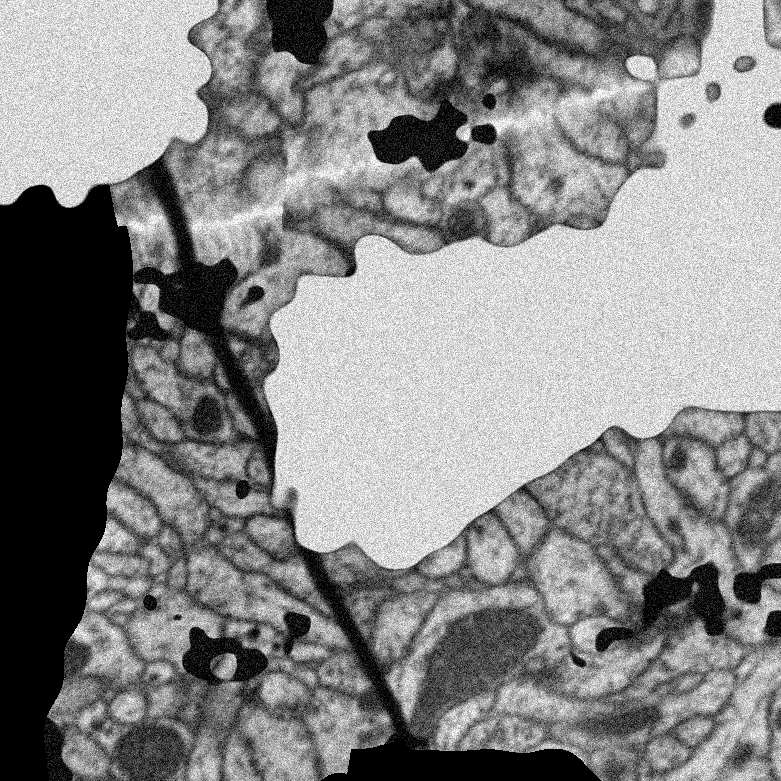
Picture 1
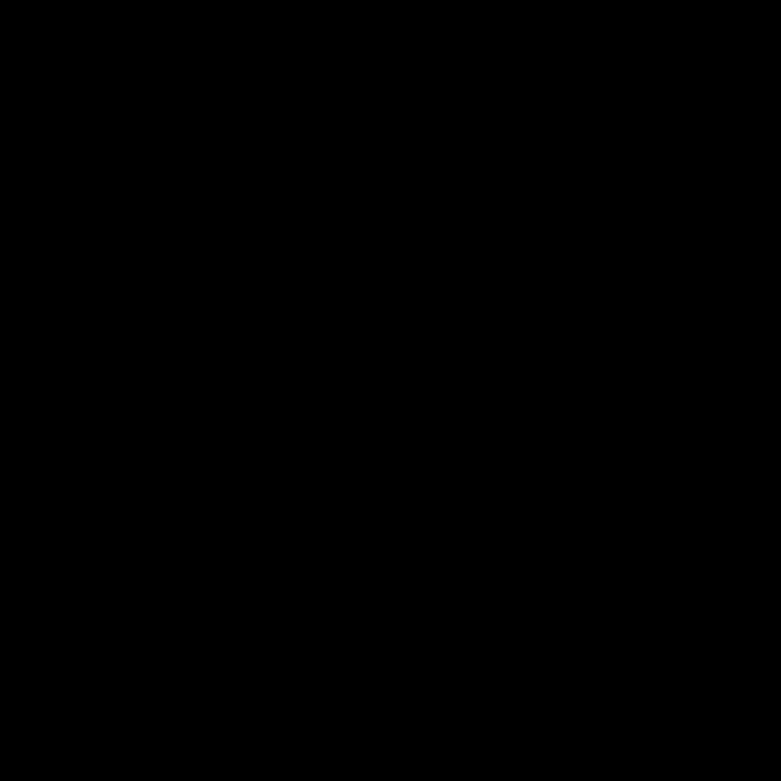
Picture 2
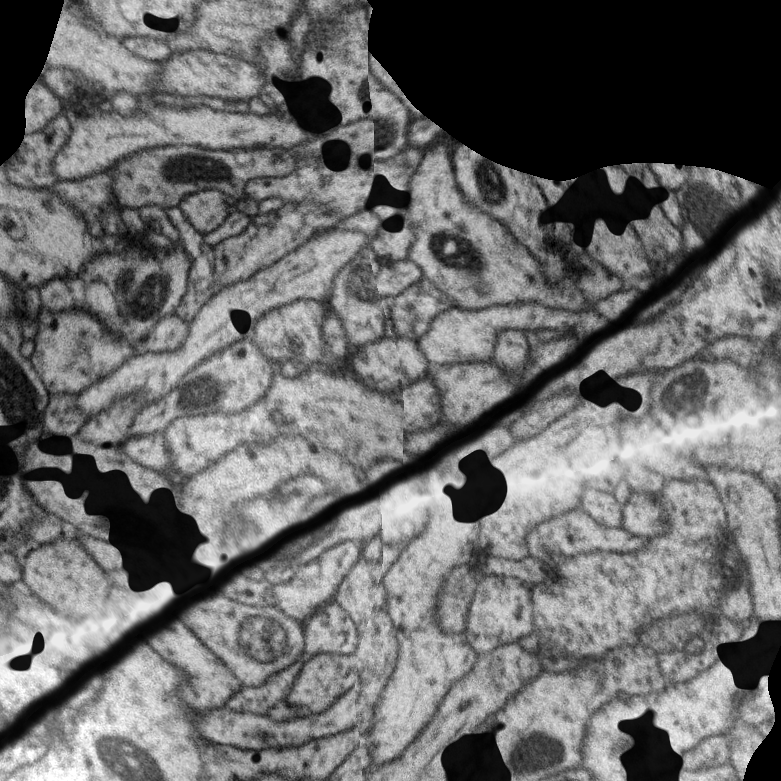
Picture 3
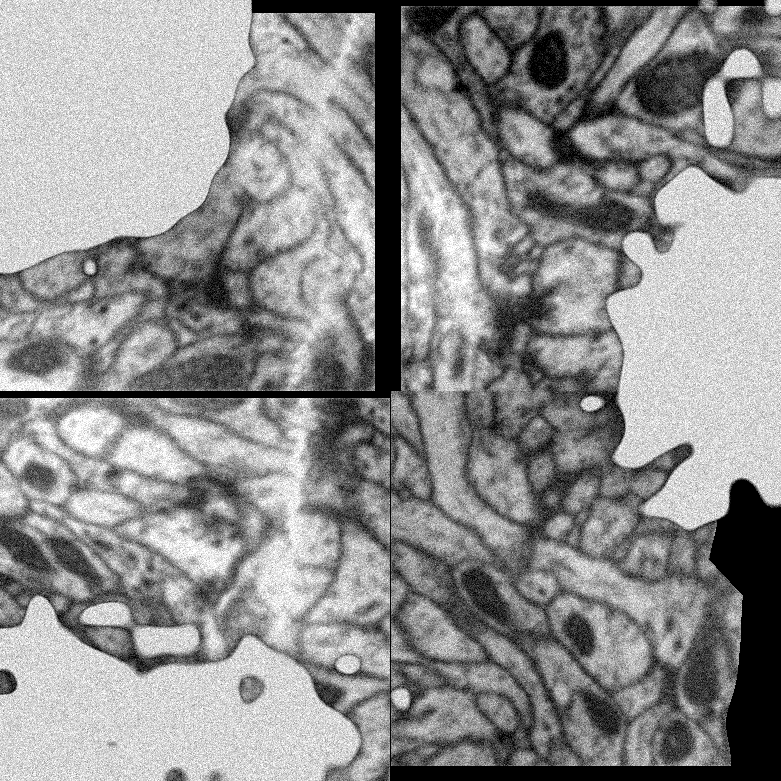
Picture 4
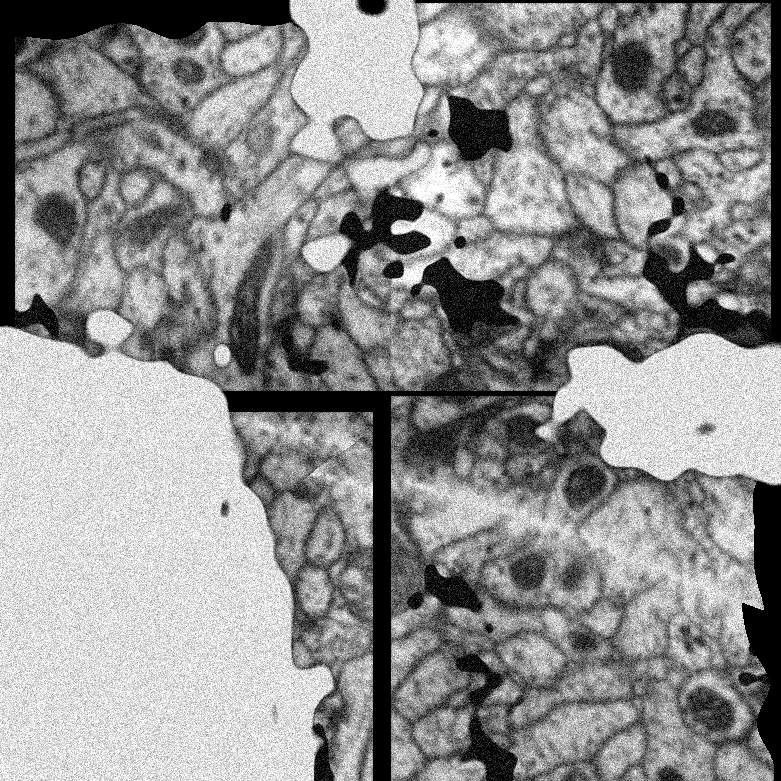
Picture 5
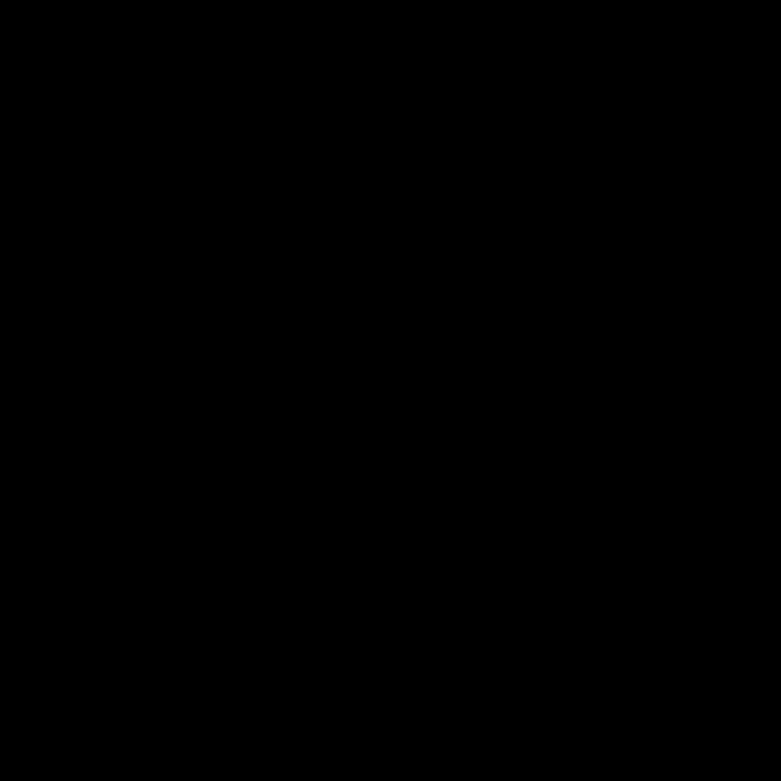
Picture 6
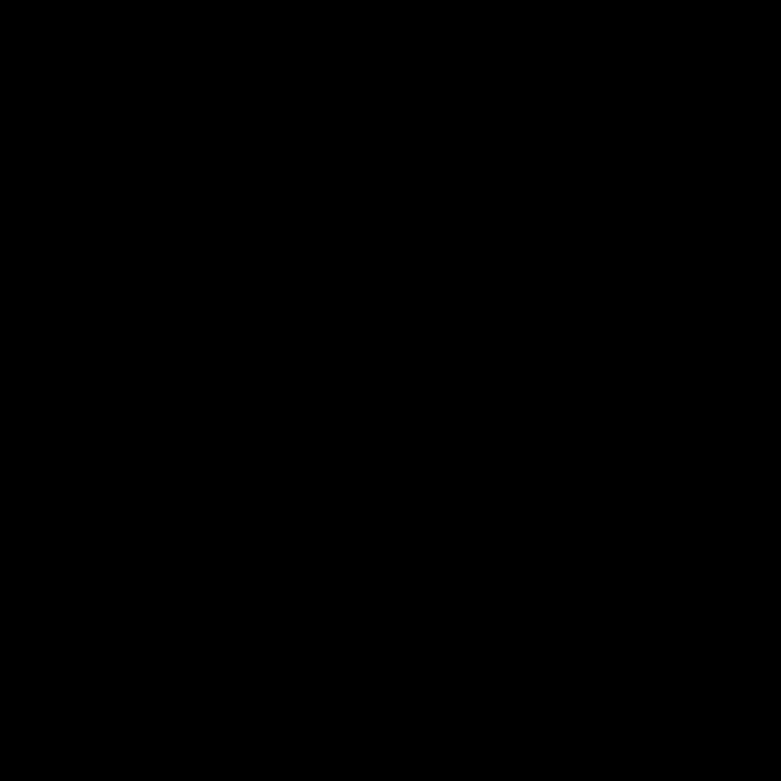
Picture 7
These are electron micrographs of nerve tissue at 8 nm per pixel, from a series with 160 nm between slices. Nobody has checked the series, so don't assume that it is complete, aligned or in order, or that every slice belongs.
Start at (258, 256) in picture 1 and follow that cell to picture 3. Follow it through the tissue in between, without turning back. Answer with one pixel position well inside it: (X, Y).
(64, 577)

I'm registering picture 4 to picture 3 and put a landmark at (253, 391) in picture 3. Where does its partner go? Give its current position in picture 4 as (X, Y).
(186, 494)

